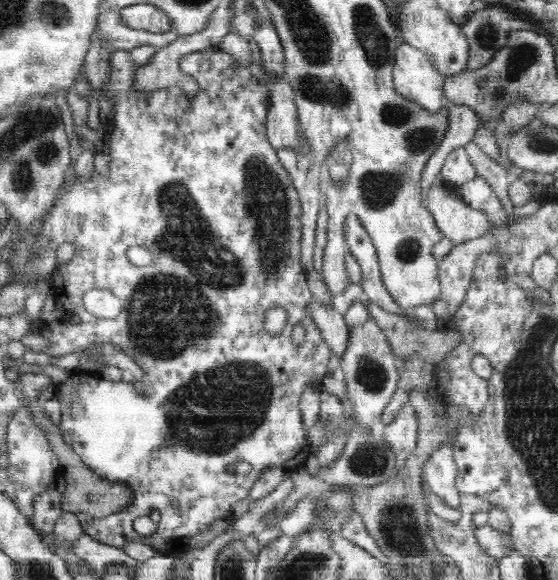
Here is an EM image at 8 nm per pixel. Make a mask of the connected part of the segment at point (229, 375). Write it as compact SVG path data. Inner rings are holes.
M212 47L203 49L202 51L186 53L186 55L181 56L181 59L179 61L181 72L185 73L190 80L198 84L198 95L196 95L196 97L190 98L188 95L185 95L185 93L183 93L184 88L174 86L166 87L164 89L157 89L156 91L151 92L140 92L136 90L136 86L132 86L132 66L129 66L126 60L128 58L128 53L129 50L114 50L112 52L111 58L109 59L109 73L107 75L108 81L106 81L102 89L100 89L100 94L107 94L107 97L109 97L109 101L113 103L114 112L114 123L112 126L108 128L108 144L111 148L111 154L109 155L111 160L109 163L109 172L106 176L101 176L94 169L94 171L92 171L92 173L88 175L88 179L81 179L81 177L79 177L79 175L77 175L76 172L76 175L74 175L74 183L70 185L70 189L68 189L68 191L62 192L62 197L60 197L60 199L57 199L55 201L55 204L53 205L52 209L49 211L47 215L47 219L44 221L44 223L42 223L41 230L39 231L38 235L34 237L35 240L32 239L32 245L30 245L30 254L32 252L46 252L49 251L49 249L57 250L58 247L62 245L62 243L72 243L72 245L74 245L75 254L73 255L73 258L67 264L58 267L52 273L51 287L52 297L54 297L57 303L66 311L68 316L78 315L78 317L80 317L80 322L72 324L72 322L68 321L67 319L54 319L54 321L44 320L41 321L41 324L39 325L39 328L36 330L36 333L38 333L38 335L40 336L46 336L46 339L48 339L48 349L44 351L44 353L47 355L58 357L68 353L76 352L78 350L84 350L92 344L116 344L124 353L132 357L135 360L135 363L137 365L140 365L140 368L144 371L145 377L142 379L133 379L127 377L124 380L118 382L107 380L102 377L98 378L93 374L85 378L85 380L83 380L79 379L74 373L72 373L64 384L58 385L56 388L55 396L57 401L61 403L62 415L62 421L60 421L60 425L58 427L67 445L74 449L78 456L82 458L82 461L94 473L96 473L96 475L99 475L100 477L108 479L110 481L126 482L134 496L133 503L128 505L126 509L122 509L122 511L116 511L116 513L112 513L112 515L108 515L108 517L89 517L86 513L78 512L77 520L81 523L83 533L89 535L92 539L95 539L100 543L106 543L108 545L111 545L112 547L122 548L124 547L124 545L126 545L126 541L138 540L142 543L145 543L146 545L149 545L150 547L153 547L158 553L179 554L184 550L188 550L190 548L189 539L193 535L196 535L196 533L202 531L202 529L206 529L209 525L212 525L212 523L214 523L216 519L232 518L232 511L236 503L249 497L249 494L252 490L252 485L254 485L256 479L258 479L258 477L262 475L262 471L268 468L272 468L274 466L284 466L285 462L287 462L289 458L293 458L298 453L298 451L302 451L303 448L309 447L307 439L307 430L304 426L302 412L299 406L299 400L301 399L301 396L308 387L314 386L314 384L323 383L323 379L325 378L326 373L328 373L327 366L330 363L330 356L332 355L332 352L330 351L328 344L323 340L323 337L320 335L320 332L318 331L316 324L312 323L312 321L310 321L310 319L306 317L307 312L303 311L305 304L304 301L302 301L302 295L308 295L308 293L304 293L304 291L308 289L308 284L306 285L307 271L301 267L300 240L302 229L302 206L299 200L299 193L297 192L297 189L294 187L291 177L288 175L288 172L286 172L284 166L282 166L282 164L280 163L280 160L277 157L277 150L275 149L275 147L272 147L272 145L270 145L269 139L267 138L265 119L267 116L268 108L271 104L268 86L262 87L261 85L259 85L255 77L252 75L252 72L249 70L248 66L240 67L239 65L237 65L235 59L231 55L228 55L227 53L220 51L217 47ZM133 245L139 245L140 247L148 249L148 251L152 253L152 262L145 266L133 265L126 257L126 251L128 251L128 249L130 249L130 247L132 247ZM92 288L105 289L111 291L116 297L118 297L118 299L120 299L120 301L122 301L122 311L120 311L120 313L112 319L102 319L92 316L91 313L85 308L85 306L82 305L83 295ZM272 306L284 307L284 309L286 309L288 313L287 324L285 325L283 332L281 332L278 335L270 335L264 329L263 326L265 313ZM296 323L301 323L301 326L305 327L306 341L304 341L304 343L294 344L294 340L292 340L292 329L294 329L294 325L296 325ZM242 461L246 461L246 463L250 463L250 465L252 465L251 471L246 475L238 474L234 470L236 464L242 463ZM154 509L158 509L161 515L161 519L159 521L159 524L157 525L156 532L148 536L138 534L138 532L136 532L134 528L132 528L132 523L134 523L134 521L136 521L138 517L142 517L143 515L149 515L151 511Z

